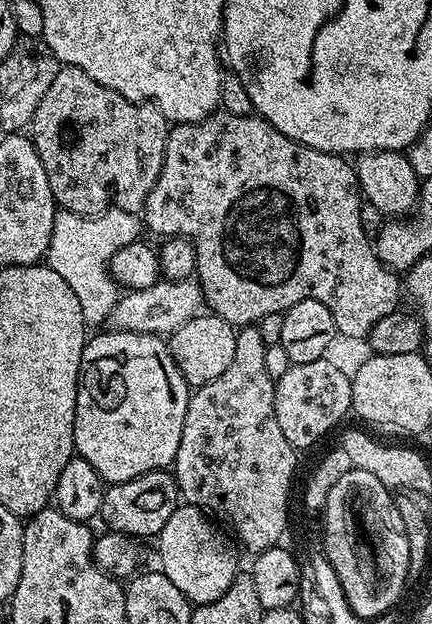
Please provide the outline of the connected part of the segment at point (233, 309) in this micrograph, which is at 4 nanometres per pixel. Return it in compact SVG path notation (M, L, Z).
M223 108L217 109L215 114L203 118L200 122L182 122L173 125L168 132L166 140L166 152L162 160L162 172L154 184L148 199L144 201L142 222L156 234L161 236L184 237L191 239L196 250L196 267L194 278L198 283L207 309L217 314L222 320L226 320L234 327L259 324L264 316L271 313L284 312L299 301L321 301L333 313L337 334L354 336L367 339L368 334L390 312L394 312L400 305L402 298L402 278L397 271L383 266L376 255L373 239L363 231L362 221L359 215L362 195L360 185L356 179L356 167L347 157L339 154L327 154L321 150L315 150L309 146L298 144L290 140L278 128L274 128L266 119L247 114L246 116L234 116Z

